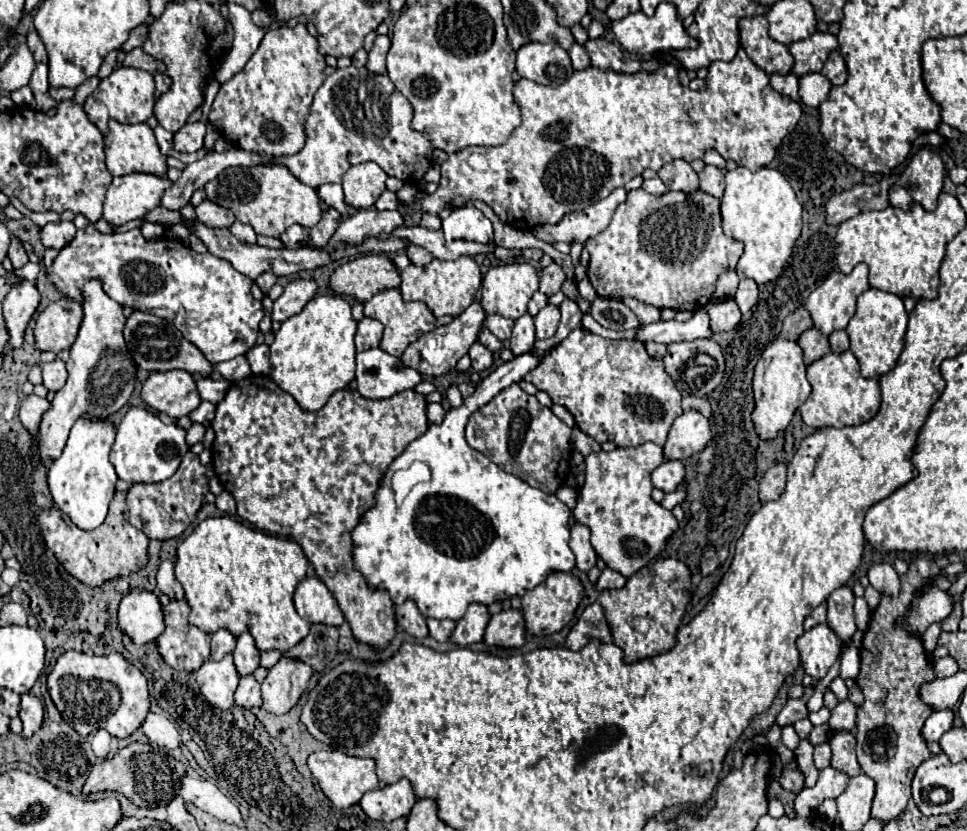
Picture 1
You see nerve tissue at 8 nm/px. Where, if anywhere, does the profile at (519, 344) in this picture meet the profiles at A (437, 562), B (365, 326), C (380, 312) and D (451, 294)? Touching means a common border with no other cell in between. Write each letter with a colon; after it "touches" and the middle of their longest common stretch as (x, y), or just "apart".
A: touches (522, 354)
B: apart
C: apart
D: apart

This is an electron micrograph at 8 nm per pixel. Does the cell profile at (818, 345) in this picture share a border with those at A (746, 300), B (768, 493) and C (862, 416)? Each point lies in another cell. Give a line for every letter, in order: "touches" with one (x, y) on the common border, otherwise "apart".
A: apart
B: apart
C: touches (819, 358)

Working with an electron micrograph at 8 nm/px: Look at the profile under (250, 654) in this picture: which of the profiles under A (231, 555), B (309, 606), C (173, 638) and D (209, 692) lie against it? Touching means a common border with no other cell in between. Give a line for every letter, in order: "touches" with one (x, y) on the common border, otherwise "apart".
A: touches (253, 638)
B: apart
C: apart
D: touches (235, 665)

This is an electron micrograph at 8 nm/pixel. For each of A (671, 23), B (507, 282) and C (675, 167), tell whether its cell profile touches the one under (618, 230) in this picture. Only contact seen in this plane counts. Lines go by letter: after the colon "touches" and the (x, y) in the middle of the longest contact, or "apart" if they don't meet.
A: apart
B: apart
C: touches (683, 191)

